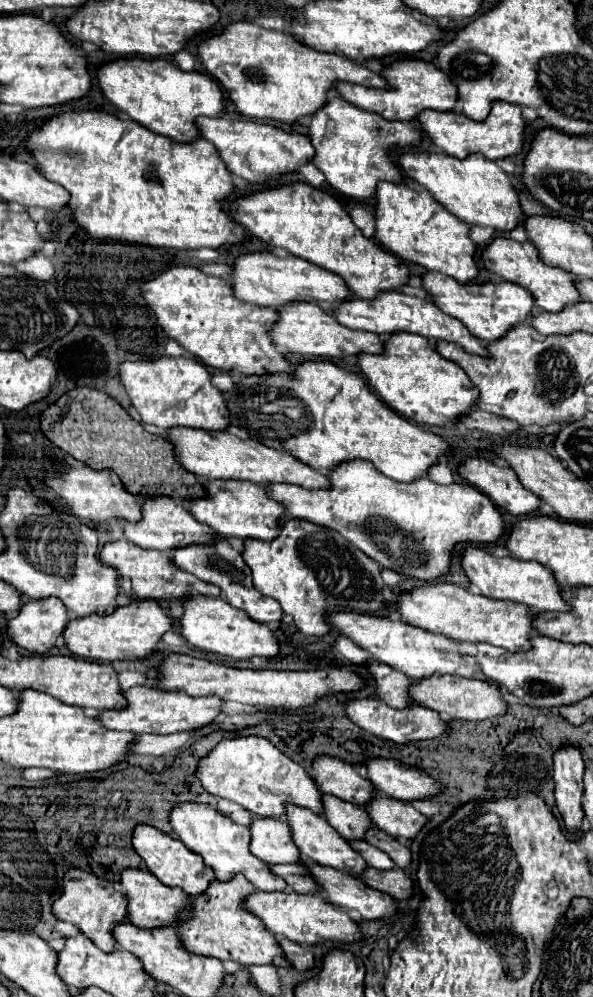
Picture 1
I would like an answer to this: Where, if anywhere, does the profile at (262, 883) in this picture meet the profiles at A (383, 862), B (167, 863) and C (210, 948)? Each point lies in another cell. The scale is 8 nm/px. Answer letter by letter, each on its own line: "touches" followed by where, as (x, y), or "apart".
A: apart
B: touches (195, 854)
C: touches (238, 874)

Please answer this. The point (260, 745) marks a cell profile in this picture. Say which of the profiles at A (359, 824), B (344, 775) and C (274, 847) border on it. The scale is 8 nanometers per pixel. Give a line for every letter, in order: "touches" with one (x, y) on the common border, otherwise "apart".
A: touches (321, 803)
B: touches (313, 779)
C: touches (269, 816)

